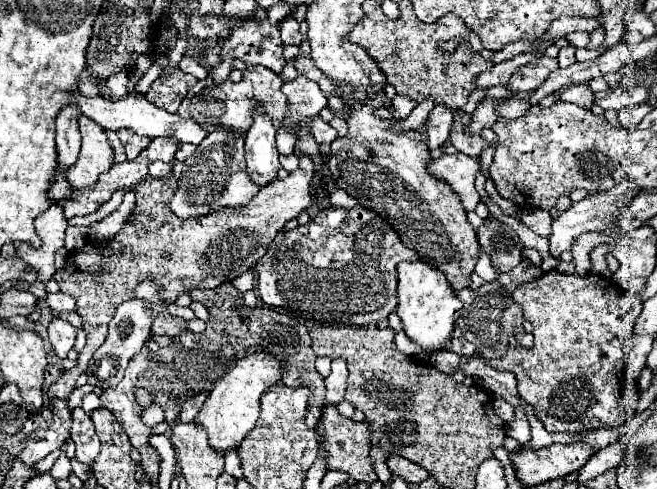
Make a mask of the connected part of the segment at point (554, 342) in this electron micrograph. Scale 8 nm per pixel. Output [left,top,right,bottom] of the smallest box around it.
[489,270,641,432]

